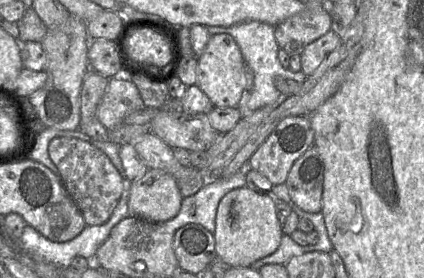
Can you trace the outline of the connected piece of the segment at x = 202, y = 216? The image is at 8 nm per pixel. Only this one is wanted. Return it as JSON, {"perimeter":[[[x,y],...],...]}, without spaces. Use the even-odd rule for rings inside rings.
{"perimeter":[[[239,171],[228,178],[220,176],[208,178],[197,193],[183,197],[180,211],[174,218],[155,224],[163,226],[170,233],[175,233],[183,226],[195,223],[214,233],[216,213],[220,200],[231,190],[245,185],[246,176]]]}

